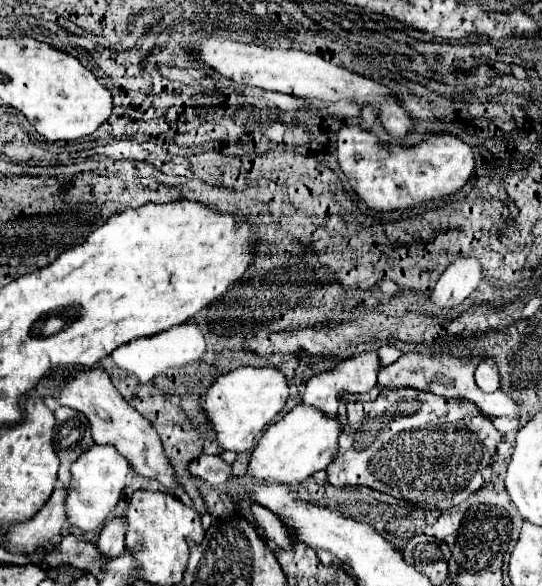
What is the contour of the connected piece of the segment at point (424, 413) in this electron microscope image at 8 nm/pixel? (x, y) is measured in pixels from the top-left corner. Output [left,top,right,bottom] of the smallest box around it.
[327,387,503,511]

